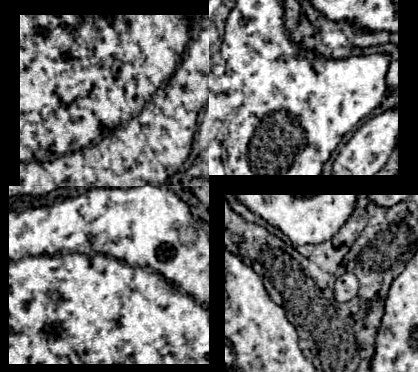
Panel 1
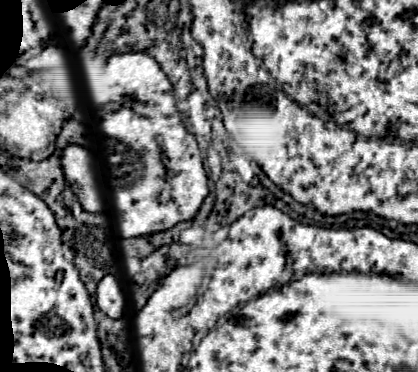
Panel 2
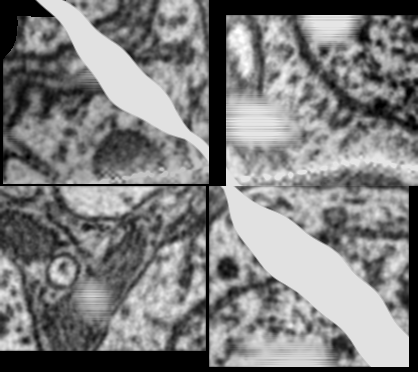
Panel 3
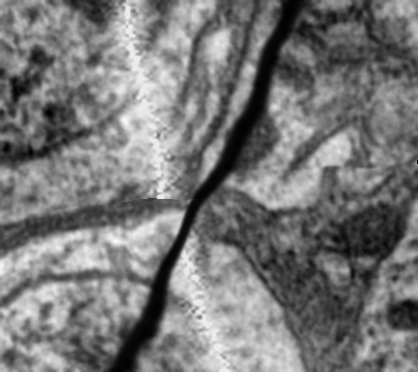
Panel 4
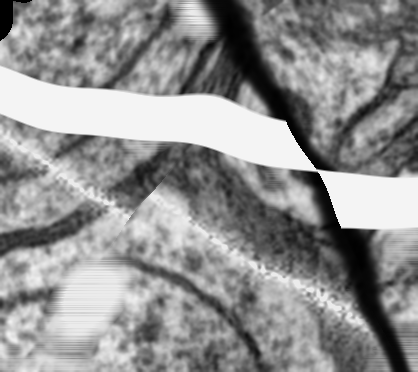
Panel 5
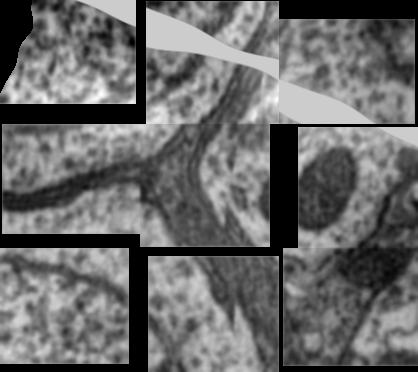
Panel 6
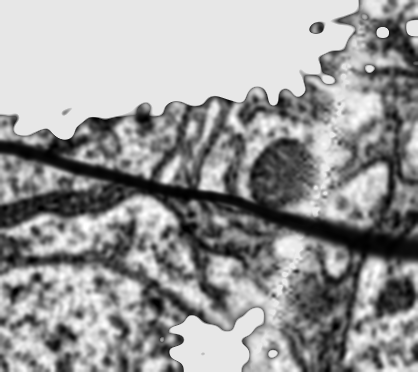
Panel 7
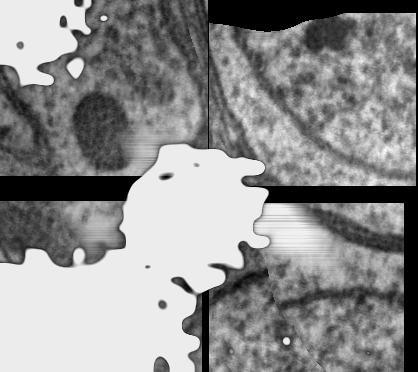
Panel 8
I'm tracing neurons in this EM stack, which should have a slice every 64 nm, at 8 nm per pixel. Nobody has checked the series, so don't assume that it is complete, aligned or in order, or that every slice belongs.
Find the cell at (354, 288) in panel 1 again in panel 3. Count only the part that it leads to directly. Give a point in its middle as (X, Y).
(57, 268)

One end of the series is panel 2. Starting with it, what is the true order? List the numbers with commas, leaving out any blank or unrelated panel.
2, 7, 4, 3, 1, 5, 8, 6

